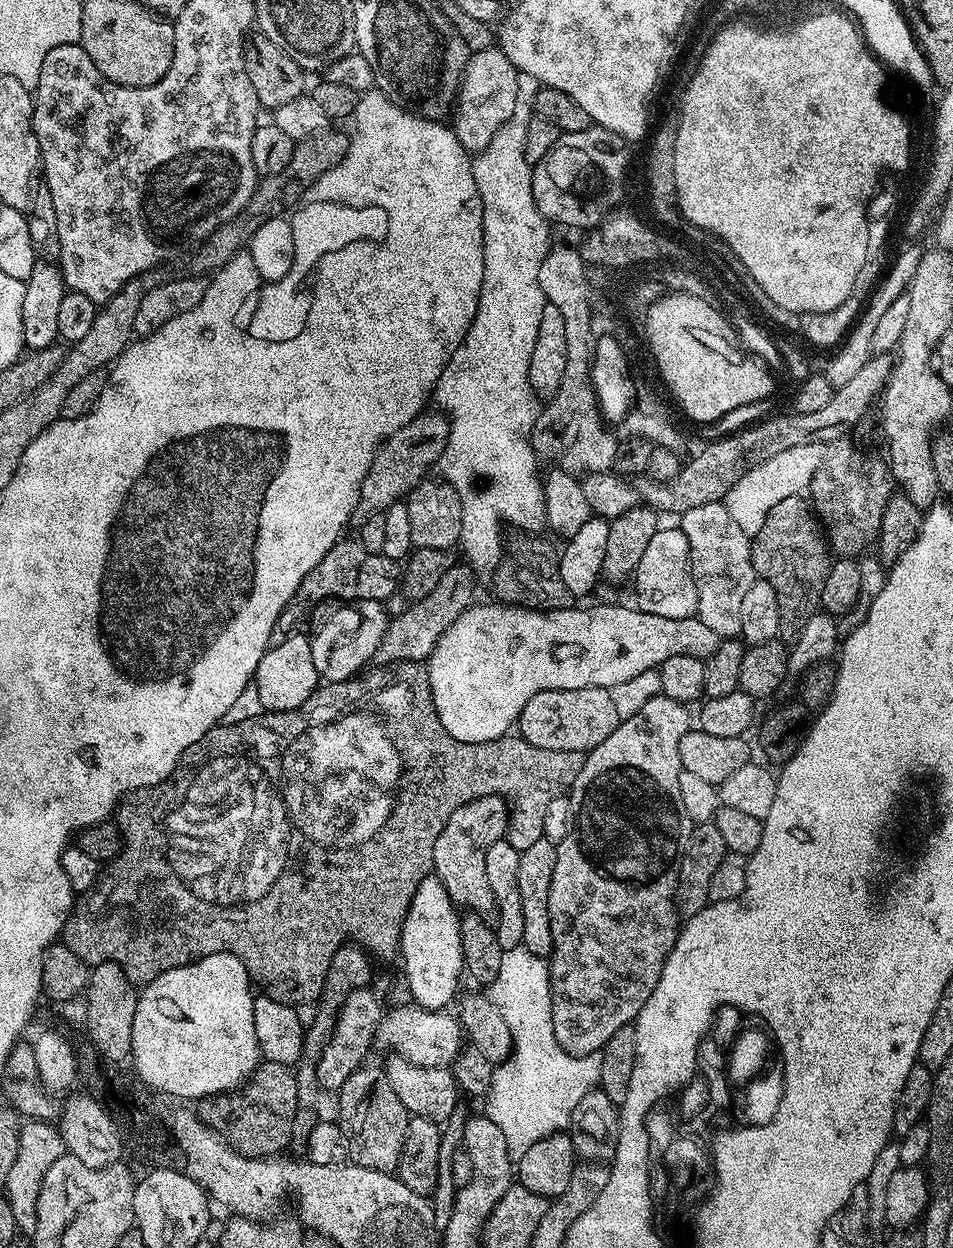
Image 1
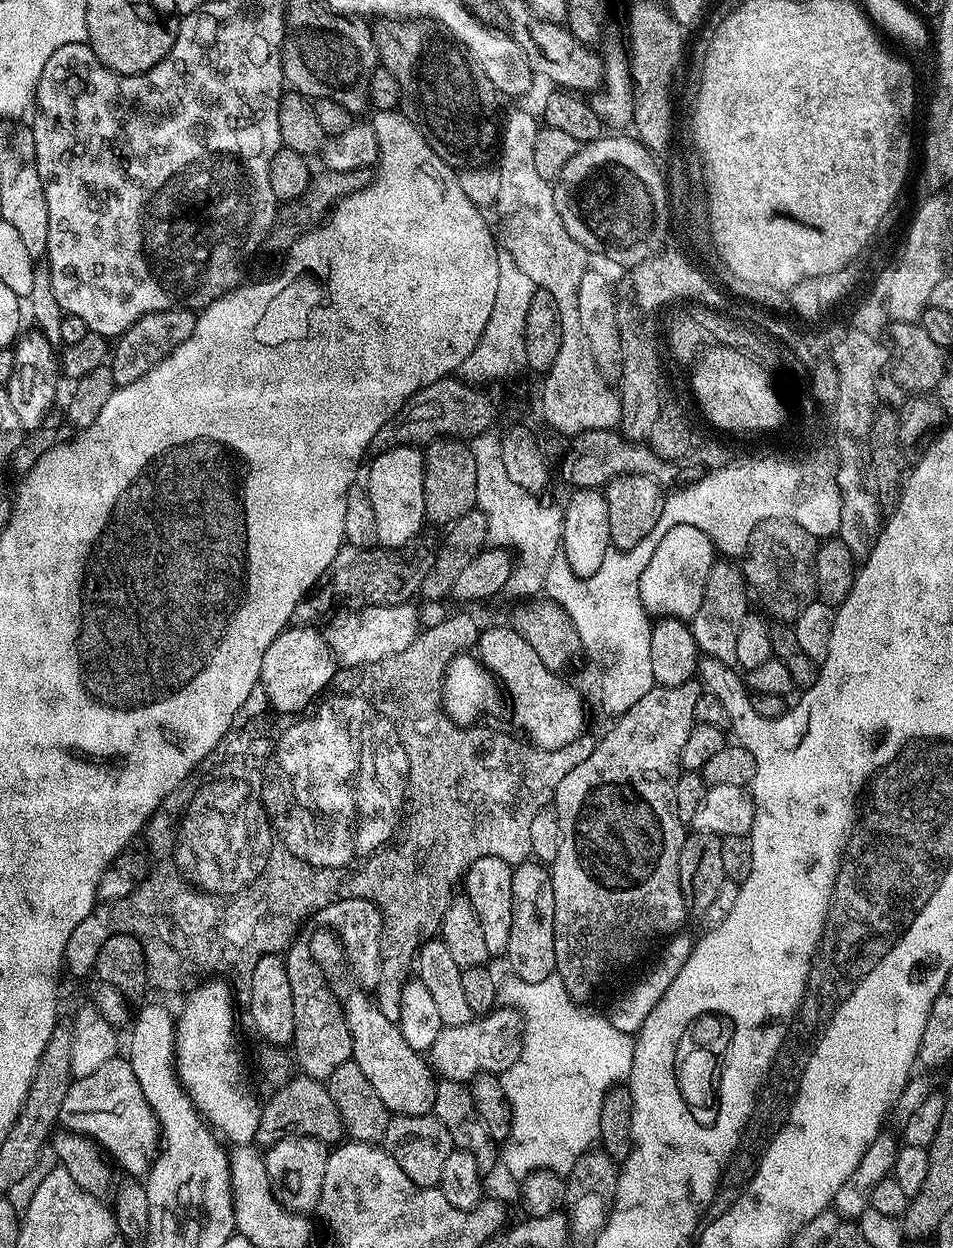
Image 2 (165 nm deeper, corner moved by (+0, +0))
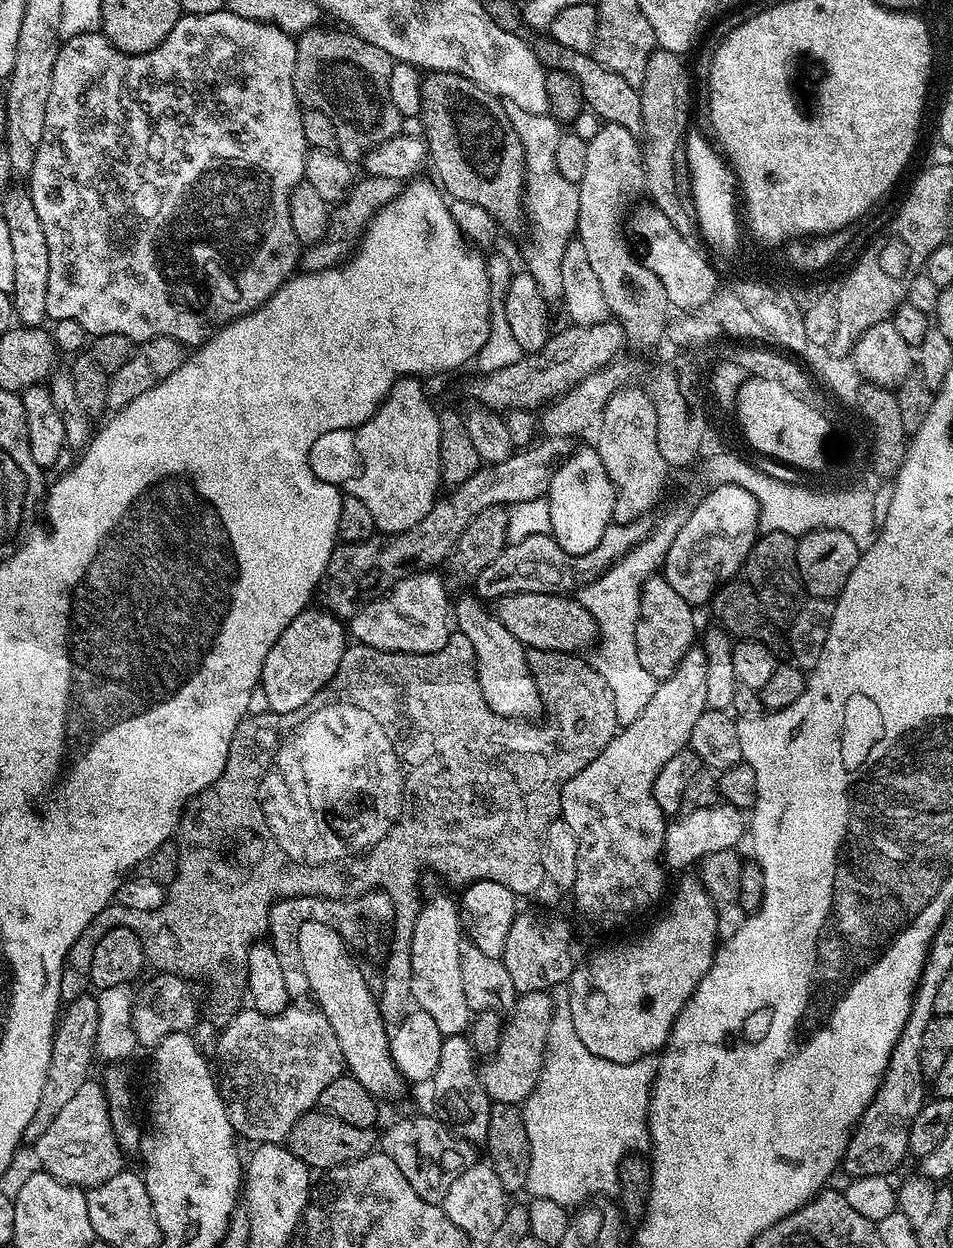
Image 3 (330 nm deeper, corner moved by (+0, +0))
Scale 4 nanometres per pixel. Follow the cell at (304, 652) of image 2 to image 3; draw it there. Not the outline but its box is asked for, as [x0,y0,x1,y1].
[259,606,346,712]

